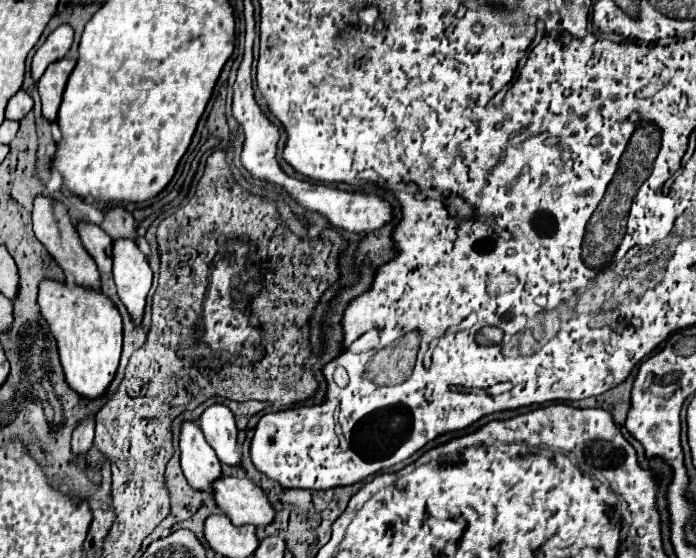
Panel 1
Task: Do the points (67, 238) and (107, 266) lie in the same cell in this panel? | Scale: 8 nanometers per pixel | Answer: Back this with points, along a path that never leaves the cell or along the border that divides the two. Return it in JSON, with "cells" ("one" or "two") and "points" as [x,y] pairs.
{"cells":"two","points":[[77,228],[81,242],[85,247],[85,250],[93,257],[93,260],[95,260],[95,262],[97,263],[98,269],[101,273]]}

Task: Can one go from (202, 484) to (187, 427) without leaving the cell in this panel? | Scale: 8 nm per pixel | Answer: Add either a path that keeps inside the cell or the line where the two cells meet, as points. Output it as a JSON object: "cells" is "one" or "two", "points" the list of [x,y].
{"cells":"one","points":[[190,450]]}

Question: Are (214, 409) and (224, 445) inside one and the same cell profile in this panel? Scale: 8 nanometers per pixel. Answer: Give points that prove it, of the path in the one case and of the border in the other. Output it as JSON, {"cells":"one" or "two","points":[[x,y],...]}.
{"cells":"one","points":[[221,427]]}

